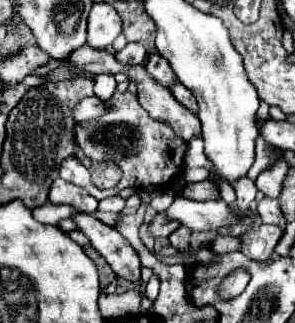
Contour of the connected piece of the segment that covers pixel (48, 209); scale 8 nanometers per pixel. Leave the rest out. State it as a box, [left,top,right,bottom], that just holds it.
[33,201,77,225]

